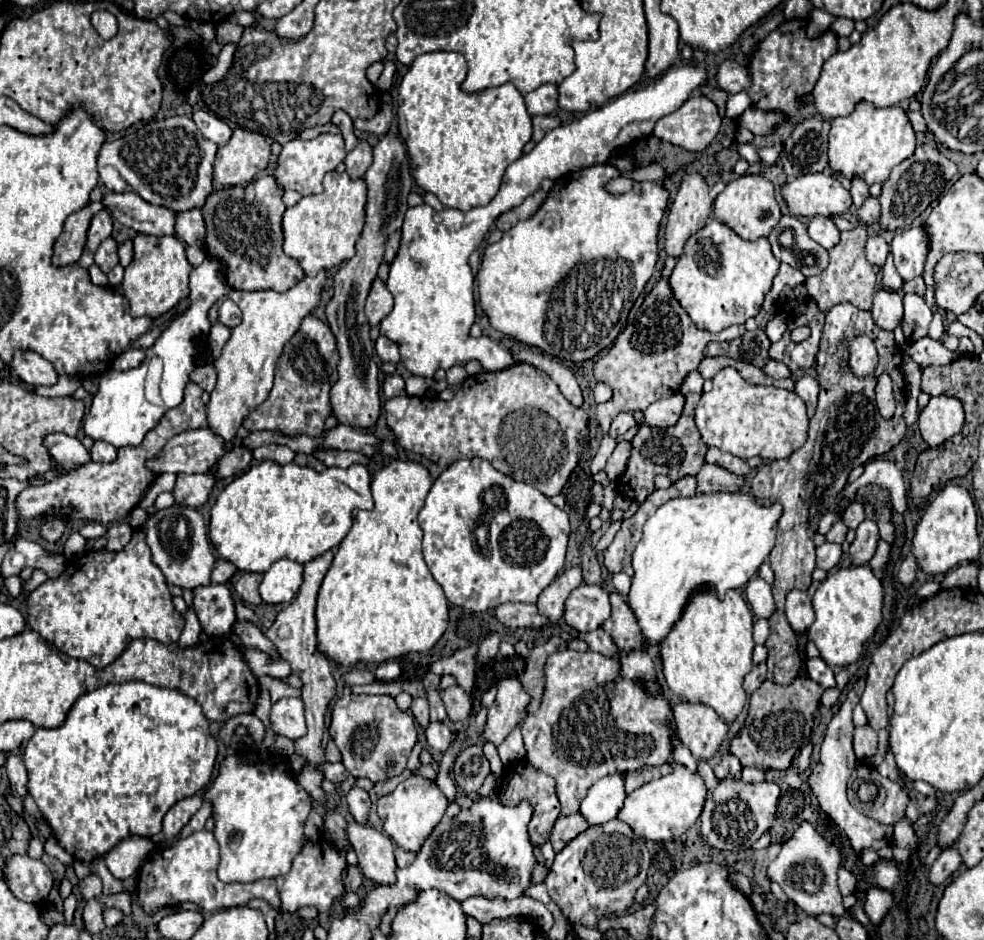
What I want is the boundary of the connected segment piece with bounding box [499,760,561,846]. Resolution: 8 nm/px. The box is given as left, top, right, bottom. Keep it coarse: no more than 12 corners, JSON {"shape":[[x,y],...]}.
{"shape":[[527,760],[501,778],[503,804],[529,800],[529,836],[549,840],[559,816],[555,780]]}

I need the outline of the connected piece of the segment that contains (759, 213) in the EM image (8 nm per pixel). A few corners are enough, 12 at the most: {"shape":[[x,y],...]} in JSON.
{"shape":[[745,174],[717,196],[713,218],[743,240],[781,218],[771,180]]}

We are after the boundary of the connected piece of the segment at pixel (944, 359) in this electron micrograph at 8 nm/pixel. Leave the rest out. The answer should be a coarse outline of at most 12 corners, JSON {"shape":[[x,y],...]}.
{"shape":[[921,338],[907,352],[921,366],[949,364],[949,352],[941,340]]}

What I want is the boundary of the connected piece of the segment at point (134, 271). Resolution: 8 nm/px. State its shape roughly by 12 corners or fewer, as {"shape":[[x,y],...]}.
{"shape":[[175,236],[133,238],[123,294],[159,318],[189,296],[193,266]]}

